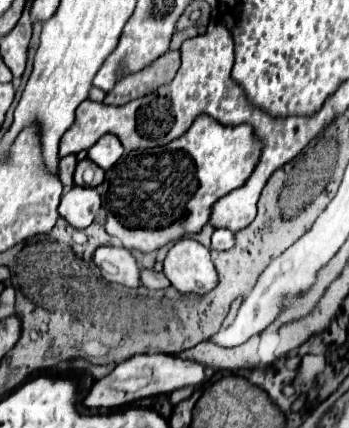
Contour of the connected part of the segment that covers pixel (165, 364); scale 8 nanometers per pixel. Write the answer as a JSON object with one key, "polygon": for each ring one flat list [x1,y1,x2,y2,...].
{"polygon":[[138,354,120,362,106,378,98,380,84,398,84,404,88,408,118,408,138,398,146,398,154,394,170,394,176,388,202,384,204,380,206,380,206,368,198,362,182,360,178,356,168,356,168,354]]}

